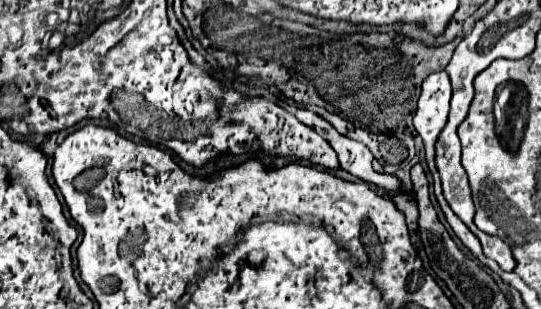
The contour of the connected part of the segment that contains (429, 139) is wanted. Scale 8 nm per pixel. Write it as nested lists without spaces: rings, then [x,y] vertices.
[[[444,71],[432,73],[422,83],[418,109],[414,115],[414,127],[416,127],[418,135],[424,139],[426,161],[428,161],[428,167],[432,173],[438,173],[436,163],[434,163],[434,155],[436,155],[434,145],[436,145],[440,131],[444,129],[444,125],[448,121],[450,95],[452,95],[452,89],[450,89],[448,73],[444,73]]]

